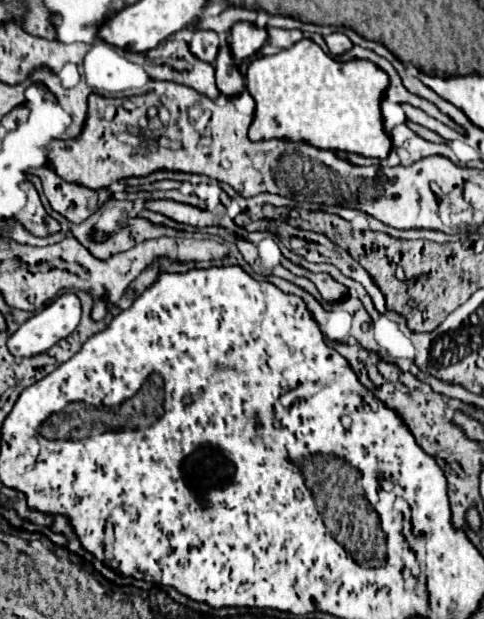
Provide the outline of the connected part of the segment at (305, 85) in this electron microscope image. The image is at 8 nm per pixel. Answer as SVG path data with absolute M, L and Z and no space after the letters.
M301 40L291 48L285 48L273 56L255 58L245 74L247 92L255 100L255 116L249 128L251 140L285 138L291 142L307 142L319 150L343 150L367 158L387 158L391 150L391 140L383 130L381 100L387 90L389 78L369 60L337 62L327 56L313 40Z

